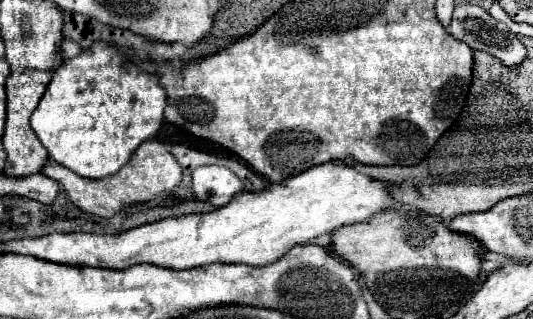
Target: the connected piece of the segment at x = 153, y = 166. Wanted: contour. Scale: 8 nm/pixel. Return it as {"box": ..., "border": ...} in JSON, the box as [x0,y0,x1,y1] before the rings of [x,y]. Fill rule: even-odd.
{"box":[44,140,182,218],"border":[[[158,140],[142,142],[142,146],[138,146],[138,150],[132,154],[130,162],[126,162],[126,166],[122,166],[122,170],[114,174],[114,178],[104,178],[102,182],[86,182],[86,178],[78,178],[78,174],[70,174],[70,170],[62,170],[62,166],[50,160],[44,166],[44,174],[64,186],[74,206],[100,218],[112,218],[118,210],[122,210],[128,204],[152,200],[160,194],[176,190],[182,184],[180,162]]]}

